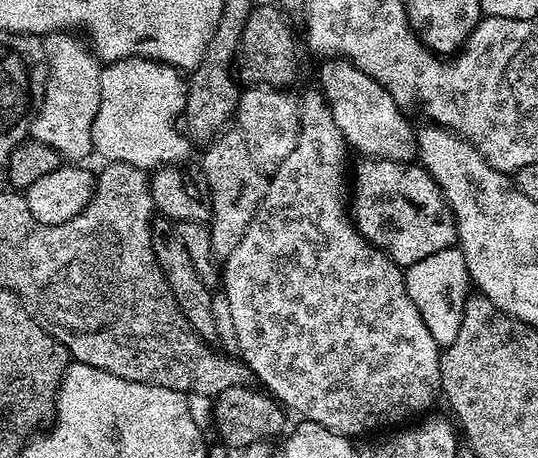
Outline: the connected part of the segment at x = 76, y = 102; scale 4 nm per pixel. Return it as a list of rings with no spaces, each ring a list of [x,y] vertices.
[[[75,33],[46,34],[42,41],[48,61],[48,79],[44,102],[32,121],[31,137],[55,150],[61,159],[84,160],[94,150],[92,129],[100,103],[102,63],[86,45],[85,39]]]

